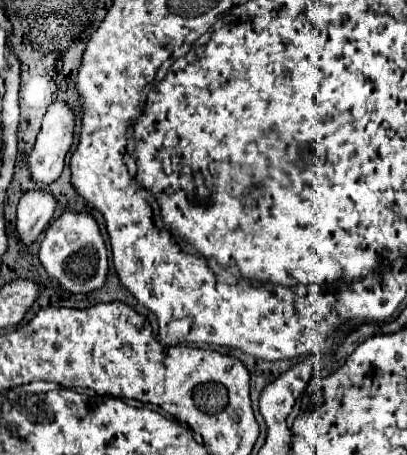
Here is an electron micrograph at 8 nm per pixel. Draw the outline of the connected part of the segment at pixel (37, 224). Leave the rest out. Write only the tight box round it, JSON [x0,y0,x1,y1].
[17,189,55,249]

